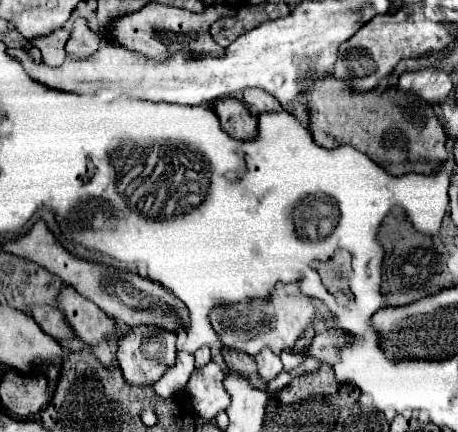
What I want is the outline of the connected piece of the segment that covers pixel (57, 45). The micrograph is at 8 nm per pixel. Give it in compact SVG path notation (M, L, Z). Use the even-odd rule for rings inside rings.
M60 28L60 30L54 30L54 34L48 34L48 38L36 38L32 42L32 46L36 46L42 52L44 64L62 66L64 58L66 58L64 46L66 46L68 38L70 38L70 32Z

